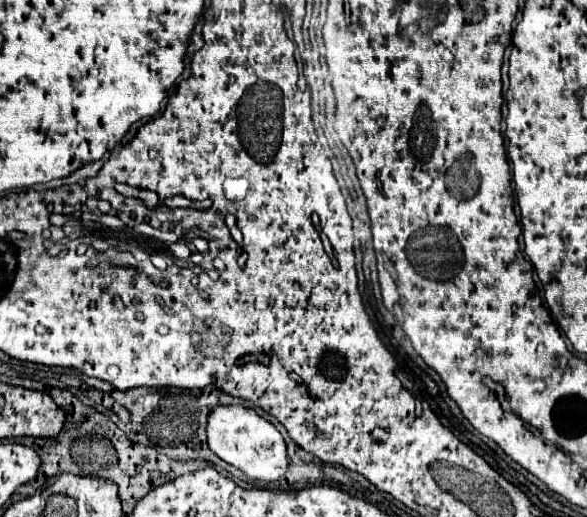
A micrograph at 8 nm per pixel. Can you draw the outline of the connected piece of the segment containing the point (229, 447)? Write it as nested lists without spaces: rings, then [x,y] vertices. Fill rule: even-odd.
[[[243,404],[213,406],[207,418],[207,444],[227,464],[239,468],[251,478],[277,480],[287,472],[287,448],[279,430],[253,408]]]

